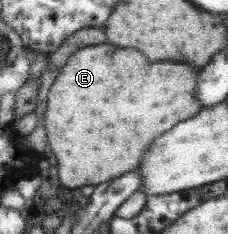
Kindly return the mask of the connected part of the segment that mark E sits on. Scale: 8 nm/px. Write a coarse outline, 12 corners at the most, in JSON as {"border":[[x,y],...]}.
{"border":[[86,46],[47,93],[58,182],[88,191],[202,108],[196,74]]}

